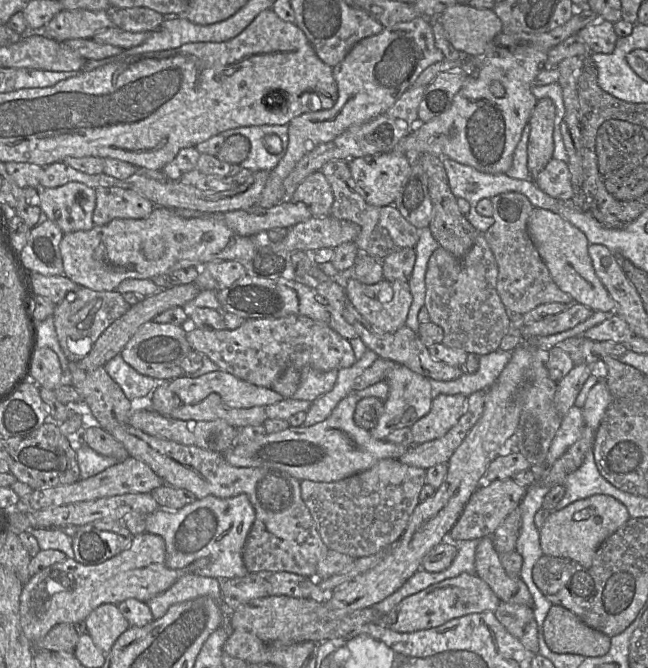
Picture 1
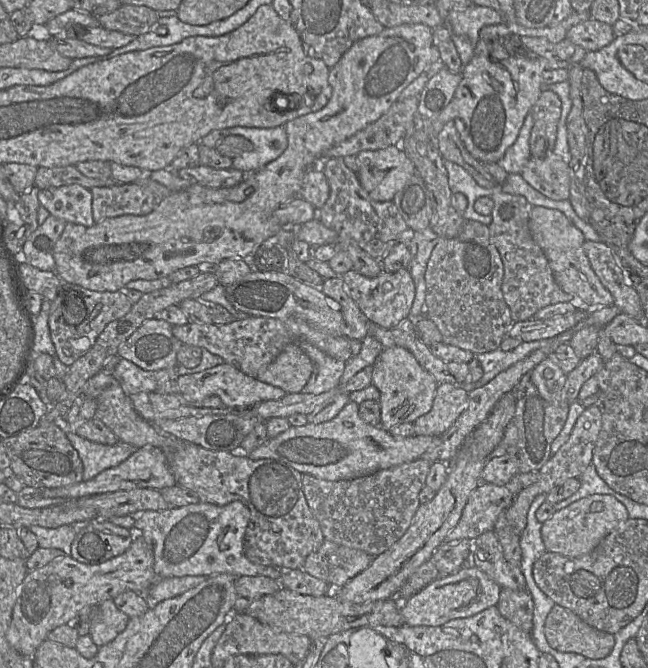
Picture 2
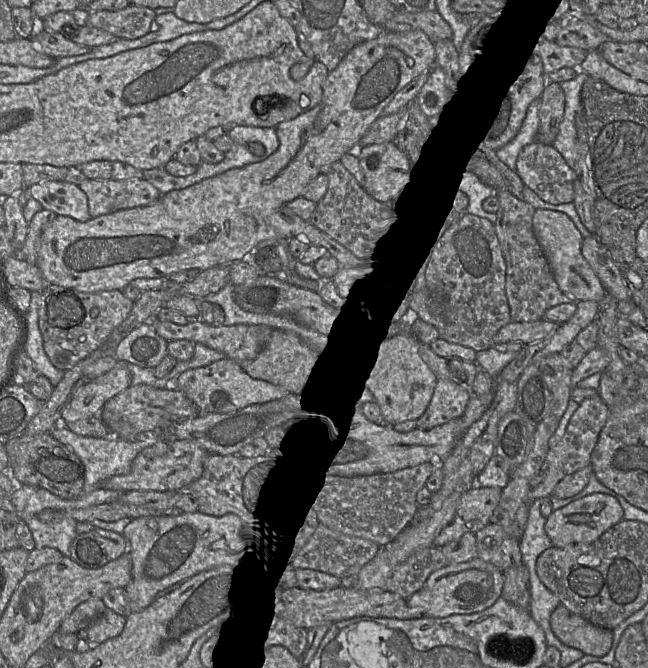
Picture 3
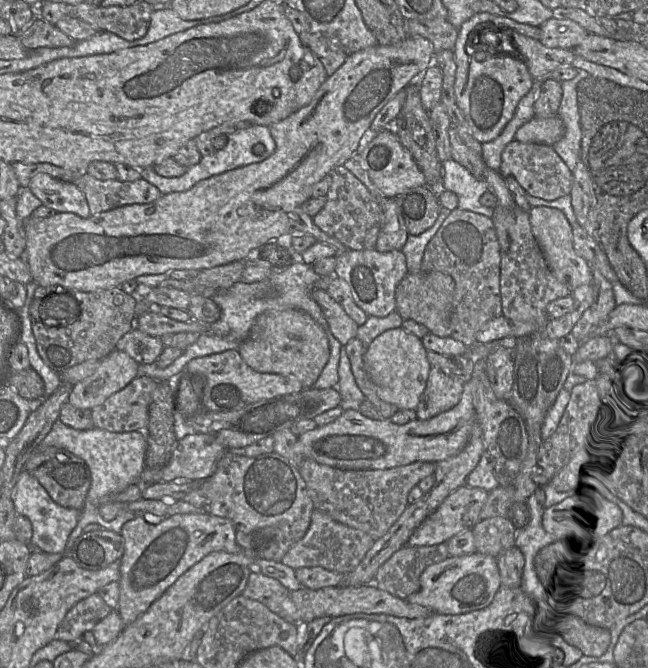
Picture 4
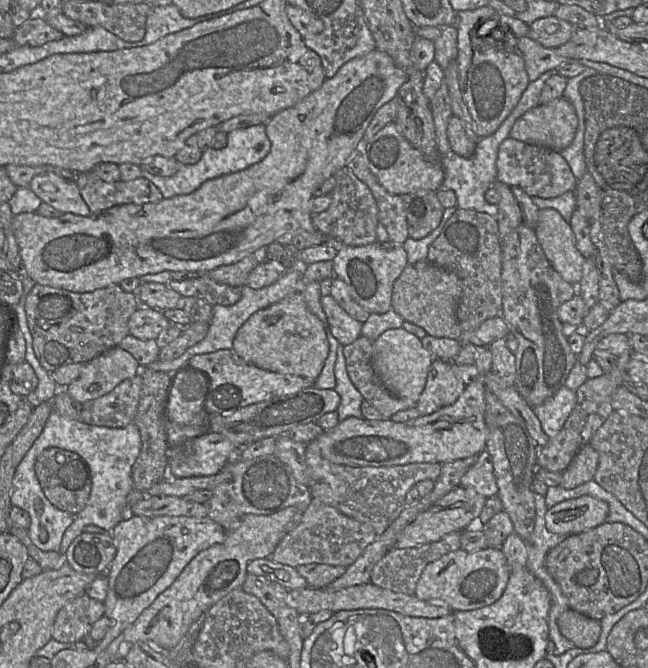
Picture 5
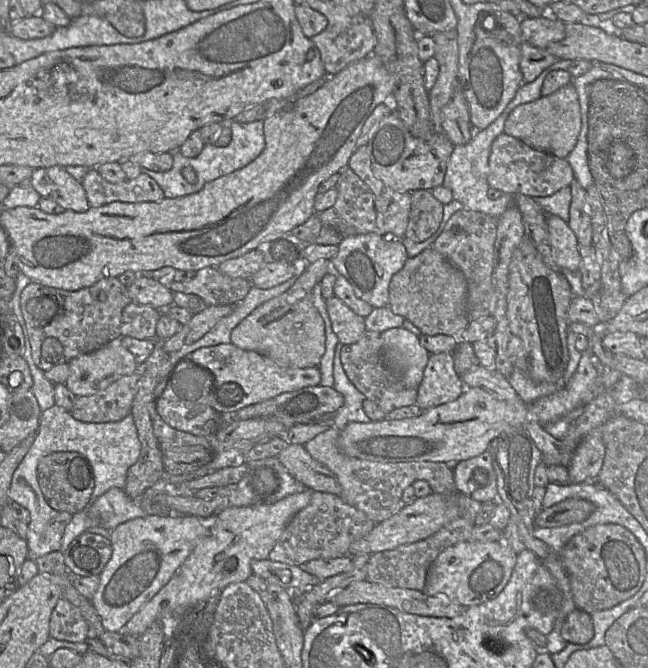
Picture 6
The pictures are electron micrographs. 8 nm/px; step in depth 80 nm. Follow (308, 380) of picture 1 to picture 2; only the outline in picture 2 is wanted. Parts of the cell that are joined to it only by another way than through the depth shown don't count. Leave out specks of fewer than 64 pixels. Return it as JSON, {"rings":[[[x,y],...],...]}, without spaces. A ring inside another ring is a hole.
{"rings":[[[301,342],[298,345],[314,364],[312,376],[304,387],[303,393],[318,395],[337,387],[341,383],[346,367],[344,361],[328,356],[310,343]]]}

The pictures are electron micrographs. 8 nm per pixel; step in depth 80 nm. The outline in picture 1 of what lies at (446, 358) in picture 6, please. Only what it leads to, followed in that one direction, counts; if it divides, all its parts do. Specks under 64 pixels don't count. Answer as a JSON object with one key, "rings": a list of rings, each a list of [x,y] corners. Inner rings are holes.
{"rings":[[[440,394],[438,396],[435,396],[429,413],[411,426],[414,445],[420,445],[422,443],[430,442],[446,435],[446,433],[452,427],[454,427],[459,421],[459,419],[466,413],[467,409],[467,396],[464,396],[462,394]]]}

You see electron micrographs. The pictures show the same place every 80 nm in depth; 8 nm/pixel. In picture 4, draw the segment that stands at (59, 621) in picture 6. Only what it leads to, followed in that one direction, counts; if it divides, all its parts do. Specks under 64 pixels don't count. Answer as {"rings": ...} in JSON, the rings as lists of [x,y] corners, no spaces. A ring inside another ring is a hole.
{"rings":[[[93,594],[77,602],[59,624],[55,638],[71,642],[80,638],[84,632],[92,631],[113,609],[99,594]]]}

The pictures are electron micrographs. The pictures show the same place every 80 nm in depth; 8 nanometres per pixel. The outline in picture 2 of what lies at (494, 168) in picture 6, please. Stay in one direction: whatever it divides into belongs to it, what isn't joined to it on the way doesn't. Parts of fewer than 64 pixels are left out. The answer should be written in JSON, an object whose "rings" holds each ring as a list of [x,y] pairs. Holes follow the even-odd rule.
{"rings":[[[554,152],[543,158],[530,157],[520,175],[547,198],[555,201],[569,200],[569,165]]]}

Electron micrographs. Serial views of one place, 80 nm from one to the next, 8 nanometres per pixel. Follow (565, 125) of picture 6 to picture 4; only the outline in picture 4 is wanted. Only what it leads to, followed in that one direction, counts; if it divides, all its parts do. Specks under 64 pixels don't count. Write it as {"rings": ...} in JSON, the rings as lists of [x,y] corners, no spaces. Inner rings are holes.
{"rings":[[[559,115],[549,118],[534,116],[516,131],[514,140],[553,146],[563,137],[564,132],[565,126]]]}

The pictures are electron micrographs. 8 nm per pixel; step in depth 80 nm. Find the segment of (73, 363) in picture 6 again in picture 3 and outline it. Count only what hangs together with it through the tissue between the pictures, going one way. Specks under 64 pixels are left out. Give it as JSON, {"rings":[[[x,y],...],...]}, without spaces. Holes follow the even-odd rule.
{"rings":[[[118,361],[107,373],[86,381],[74,394],[69,407],[63,411],[64,420],[84,416],[99,416],[105,403],[131,386],[127,362]]]}

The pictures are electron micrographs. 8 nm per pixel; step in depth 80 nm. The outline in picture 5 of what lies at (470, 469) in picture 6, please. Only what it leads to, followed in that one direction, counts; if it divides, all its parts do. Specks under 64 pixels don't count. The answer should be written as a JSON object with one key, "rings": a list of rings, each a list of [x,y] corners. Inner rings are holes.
{"rings":[[[483,450],[476,462],[460,480],[460,486],[472,489],[486,498],[497,495],[498,486],[494,475],[493,460],[490,453]]]}

